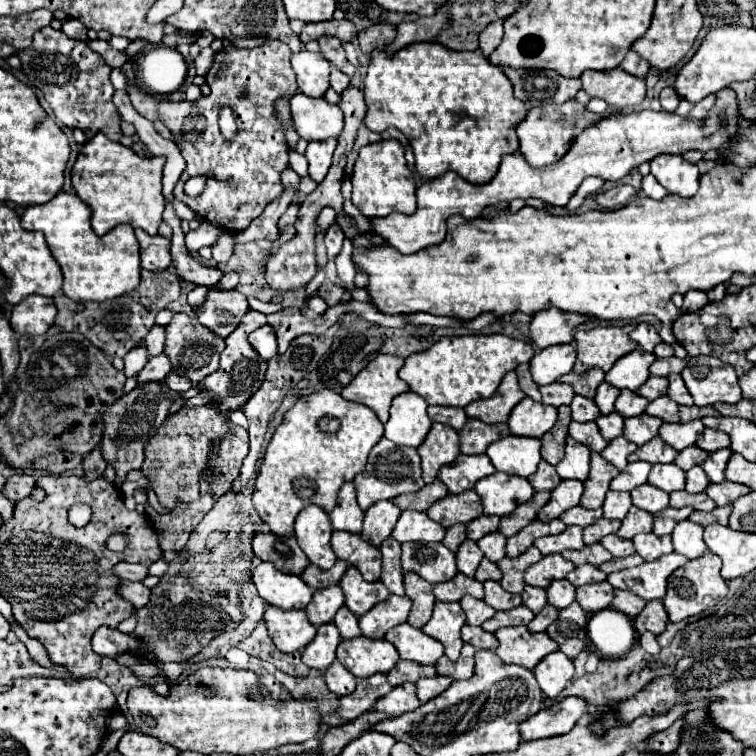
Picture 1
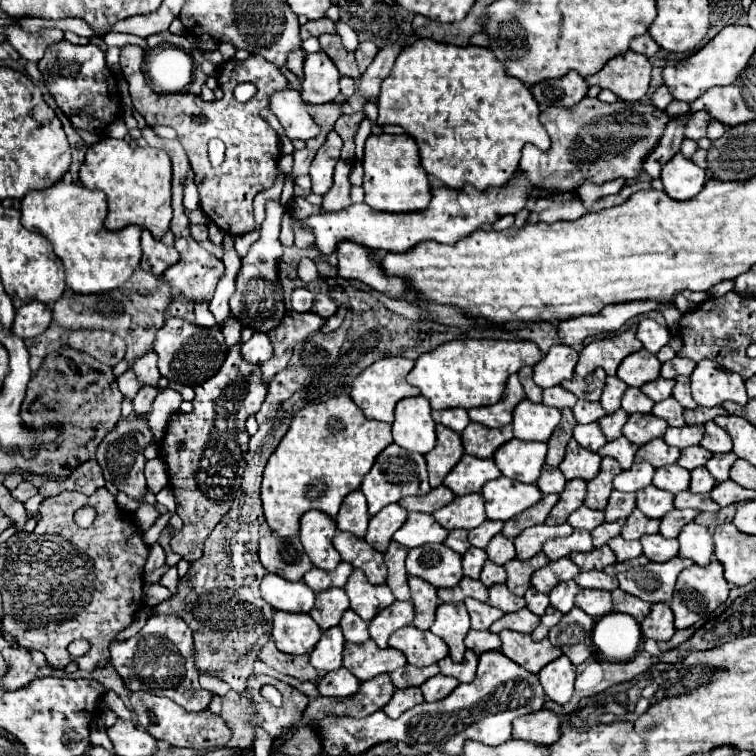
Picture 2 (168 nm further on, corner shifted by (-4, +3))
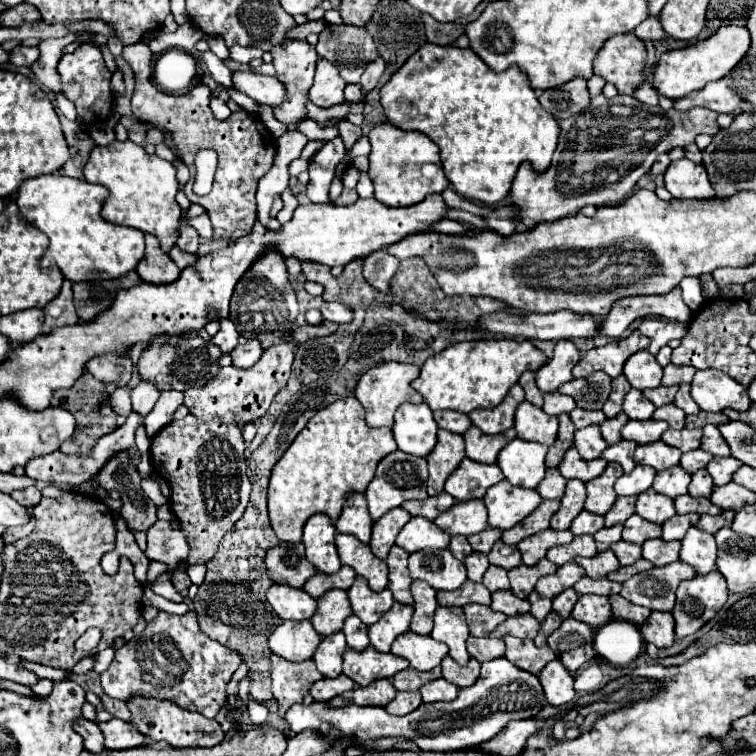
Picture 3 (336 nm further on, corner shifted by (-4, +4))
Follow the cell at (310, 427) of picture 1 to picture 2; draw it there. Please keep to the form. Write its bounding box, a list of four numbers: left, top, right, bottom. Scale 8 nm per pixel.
[261,393,391,537]

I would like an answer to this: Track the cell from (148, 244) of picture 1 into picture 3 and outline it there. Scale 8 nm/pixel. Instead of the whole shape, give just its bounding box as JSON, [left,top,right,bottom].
[137,234,181,284]

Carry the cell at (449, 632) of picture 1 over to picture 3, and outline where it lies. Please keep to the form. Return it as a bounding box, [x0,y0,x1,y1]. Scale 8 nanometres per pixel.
[431,606,469,666]

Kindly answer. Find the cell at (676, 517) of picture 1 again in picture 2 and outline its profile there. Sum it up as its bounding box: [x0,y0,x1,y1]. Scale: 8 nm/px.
[661,509,699,537]

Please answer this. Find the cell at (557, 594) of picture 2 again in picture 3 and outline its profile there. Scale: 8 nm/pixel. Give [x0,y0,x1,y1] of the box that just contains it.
[553,588,579,618]

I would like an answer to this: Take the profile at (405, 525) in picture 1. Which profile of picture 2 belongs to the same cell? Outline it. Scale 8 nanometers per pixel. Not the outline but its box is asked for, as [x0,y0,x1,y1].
[393,513,449,549]

